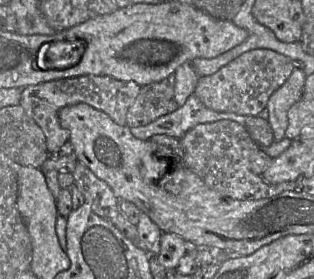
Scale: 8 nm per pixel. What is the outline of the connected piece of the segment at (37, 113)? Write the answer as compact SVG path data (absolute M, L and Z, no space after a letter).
M82 75L26 86L20 90L19 105L43 131L47 151L50 153L69 141L68 131L59 122L60 109L65 106L86 103L105 112L118 125L125 126L127 111L138 96L140 88L141 86L134 81L120 81L105 75Z

